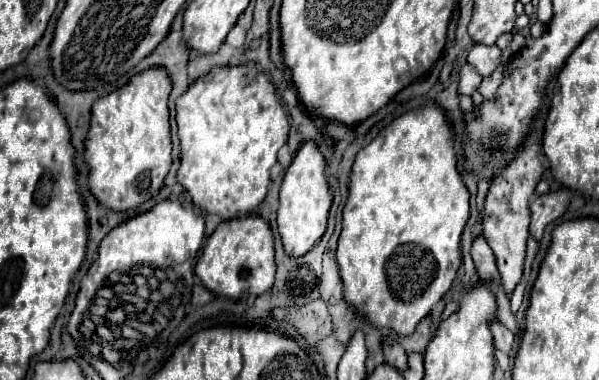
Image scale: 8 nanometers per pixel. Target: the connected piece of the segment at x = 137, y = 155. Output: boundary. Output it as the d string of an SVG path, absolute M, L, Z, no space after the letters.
M147 69L131 81L101 97L93 105L91 127L85 137L85 163L89 165L89 191L111 211L129 211L159 193L171 169L169 99L171 79L165 69Z

